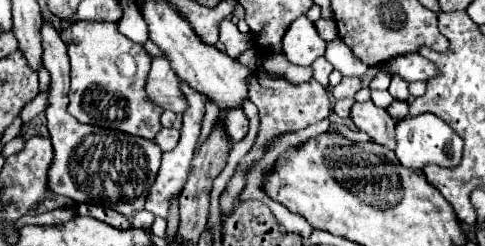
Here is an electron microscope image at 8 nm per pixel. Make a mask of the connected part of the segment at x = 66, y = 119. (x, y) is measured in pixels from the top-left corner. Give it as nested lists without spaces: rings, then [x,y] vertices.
[[[44,21],[42,27],[44,45],[44,67],[50,73],[50,91],[46,105],[48,133],[54,149],[54,159],[48,169],[48,191],[72,199],[74,203],[90,203],[110,207],[128,219],[144,209],[144,199],[156,179],[162,149],[134,135],[112,131],[96,125],[82,125],[68,113],[68,91],[70,91],[70,63],[60,33]]]

